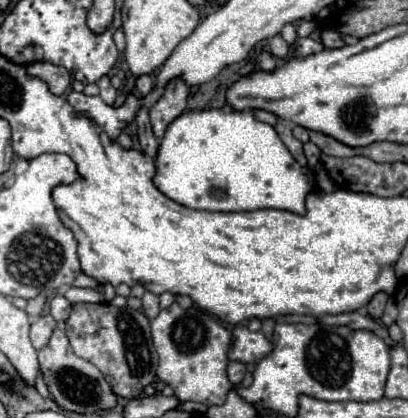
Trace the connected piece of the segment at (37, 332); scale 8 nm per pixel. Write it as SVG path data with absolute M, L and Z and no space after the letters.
M43 315L39 317L33 325L31 325L31 343L35 349L41 349L47 345L49 337L51 337L51 331L55 329L55 319L51 315Z

